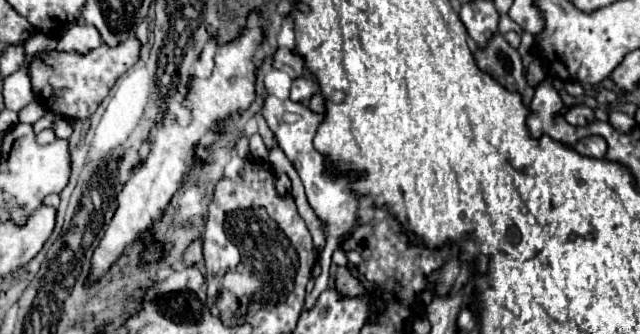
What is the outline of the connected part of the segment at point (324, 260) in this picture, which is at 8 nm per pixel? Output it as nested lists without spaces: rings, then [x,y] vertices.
[[[267,90],[265,100],[263,100],[263,118],[267,120],[269,128],[273,130],[279,148],[285,152],[285,156],[291,160],[291,164],[295,166],[295,170],[299,172],[303,184],[305,184],[305,192],[309,198],[311,208],[317,212],[317,216],[325,222],[325,232],[327,232],[327,246],[325,250],[319,254],[319,266],[321,266],[321,274],[319,278],[315,278],[315,288],[311,294],[307,294],[305,300],[305,308],[311,308],[315,304],[315,300],[319,298],[319,294],[327,288],[329,282],[329,266],[331,266],[331,254],[335,252],[335,248],[341,244],[343,236],[351,232],[351,228],[355,226],[355,210],[357,210],[357,198],[349,192],[349,180],[347,178],[333,178],[333,176],[323,176],[323,166],[325,166],[325,158],[313,148],[313,136],[315,130],[321,122],[321,114],[313,114],[307,108],[303,108],[297,102],[291,100],[279,100],[273,92]]]

